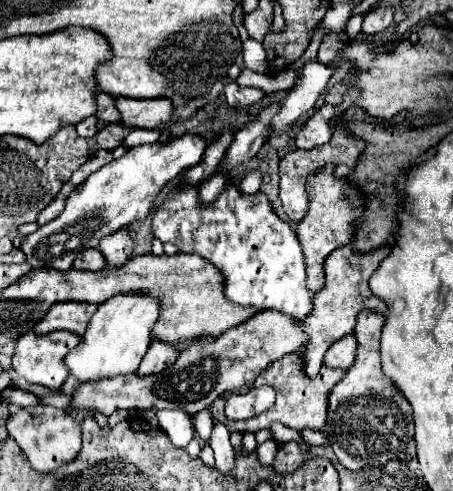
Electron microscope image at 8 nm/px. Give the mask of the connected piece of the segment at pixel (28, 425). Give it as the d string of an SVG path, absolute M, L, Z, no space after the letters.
M36 405L36 407L24 407L24 409L16 411L8 419L8 435L18 441L20 449L26 453L32 467L40 473L48 473L52 469L58 469L66 463L70 463L82 447L80 423L72 415L68 415L56 407Z

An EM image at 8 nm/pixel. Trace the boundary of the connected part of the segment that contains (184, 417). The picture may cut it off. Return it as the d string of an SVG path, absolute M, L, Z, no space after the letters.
M154 409L160 425L164 425L164 431L168 433L170 441L176 447L186 447L188 441L180 441L182 437L190 437L192 429L190 429L190 415L180 411L180 409Z

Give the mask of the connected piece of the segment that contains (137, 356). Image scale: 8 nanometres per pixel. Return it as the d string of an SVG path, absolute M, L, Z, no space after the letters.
M138 293L114 295L106 303L98 305L82 341L76 349L72 349L72 353L68 353L68 357L64 357L64 365L68 365L70 375L74 375L80 383L90 383L134 373L152 341L150 329L158 319L158 311L160 307L156 299Z

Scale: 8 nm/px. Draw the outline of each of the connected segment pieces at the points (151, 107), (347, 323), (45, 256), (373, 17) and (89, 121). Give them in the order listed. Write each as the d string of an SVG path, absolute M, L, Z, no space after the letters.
M118 97L114 103L122 115L122 123L128 127L156 129L160 123L166 123L172 117L172 103L164 97L152 99L152 101Z
M388 241L386 245L378 247L376 251L364 253L364 255L356 255L356 253L352 253L350 245L344 245L344 247L338 247L334 253L330 253L328 259L324 261L326 285L324 285L322 291L318 291L312 297L312 313L308 313L308 317L298 321L300 327L304 329L304 333L308 333L308 345L302 349L302 365L304 365L306 377L316 377L318 375L326 349L334 341L338 341L344 335L350 335L354 331L356 317L358 317L360 311L368 309L368 311L376 311L380 315L388 313L386 303L372 295L372 291L368 287L368 279L378 269L382 259L390 253L392 243L394 241Z
M190 133L172 137L168 145L150 143L128 149L126 155L110 161L100 171L92 173L84 183L80 183L68 195L64 211L22 241L20 249L26 255L26 261L34 269L50 267L62 273L68 271L72 259L66 259L66 255L76 255L88 247L98 247L102 237L112 235L134 221L142 221L152 211L152 203L160 189L184 169L198 165L204 157L204 149L204 139Z
M374 7L364 15L362 21L362 33L364 35L376 35L384 31L392 23L392 9L390 7Z
M86 117L84 121L76 123L76 133L80 137L94 137L98 133L98 129L96 129L96 117Z

